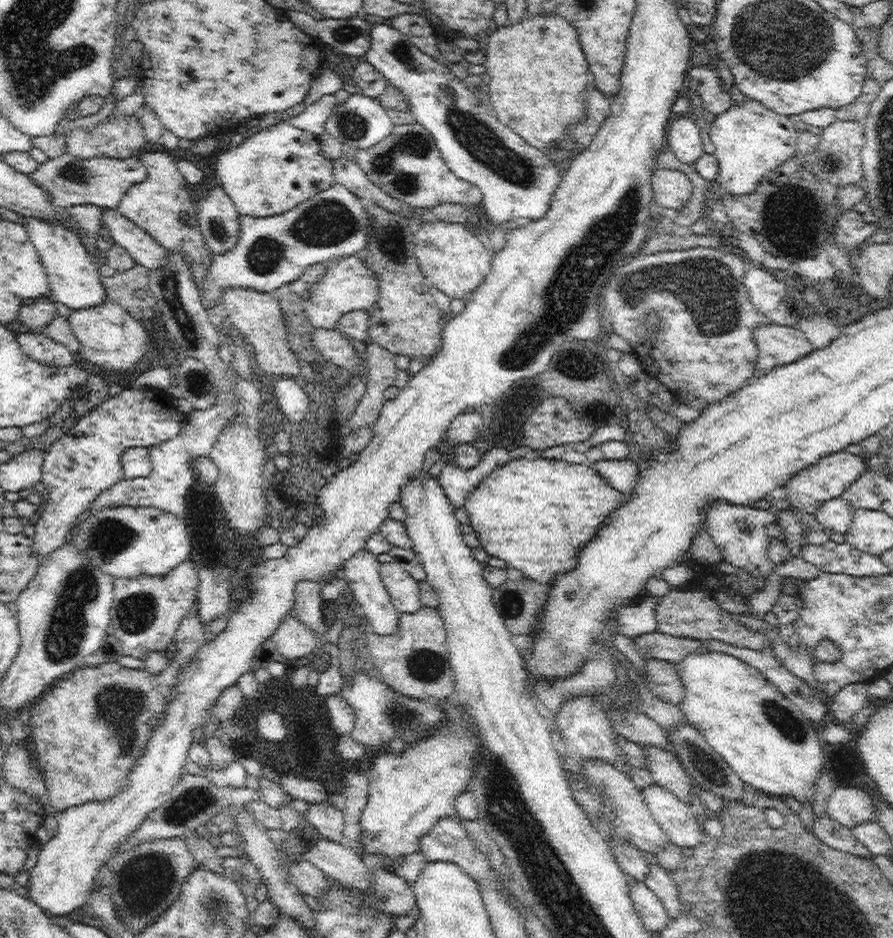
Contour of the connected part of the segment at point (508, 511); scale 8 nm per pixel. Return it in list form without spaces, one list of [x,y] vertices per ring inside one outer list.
[[[520,457],[497,465],[489,476],[464,496],[462,508],[478,539],[478,548],[484,549],[489,557],[508,562],[512,566],[510,570],[522,570],[527,580],[546,583],[556,572],[574,568],[580,546],[594,536],[608,512],[612,512],[620,502],[624,502],[624,495],[604,484],[594,469],[572,466],[559,458],[528,460]]]

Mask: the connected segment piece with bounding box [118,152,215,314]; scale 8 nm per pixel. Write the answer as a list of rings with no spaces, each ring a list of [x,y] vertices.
[[[153,152],[141,157],[148,169],[147,177],[128,189],[118,211],[154,236],[170,253],[182,257],[186,269],[190,271],[190,279],[196,285],[202,304],[209,314],[214,304],[209,304],[203,298],[203,284],[210,272],[215,254],[209,249],[201,229],[196,196],[192,196],[190,183],[184,178],[177,161],[170,157],[170,154]]]

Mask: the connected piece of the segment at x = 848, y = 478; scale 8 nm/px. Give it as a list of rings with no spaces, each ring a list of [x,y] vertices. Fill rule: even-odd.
[[[843,451],[832,453],[830,456],[819,460],[813,467],[807,471],[800,472],[786,488],[787,497],[791,505],[796,507],[800,512],[806,512],[808,515],[816,518],[819,508],[827,500],[842,497],[852,484],[861,480],[862,476],[868,472],[869,466],[865,461],[865,456],[854,455],[850,452]]]

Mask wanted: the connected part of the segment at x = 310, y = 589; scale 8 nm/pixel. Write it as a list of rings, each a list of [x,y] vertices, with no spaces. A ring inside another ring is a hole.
[[[300,578],[294,586],[294,609],[297,611],[297,617],[308,628],[324,633],[328,627],[322,621],[322,612],[320,606],[322,603],[320,590],[321,584],[319,581],[311,578]]]

